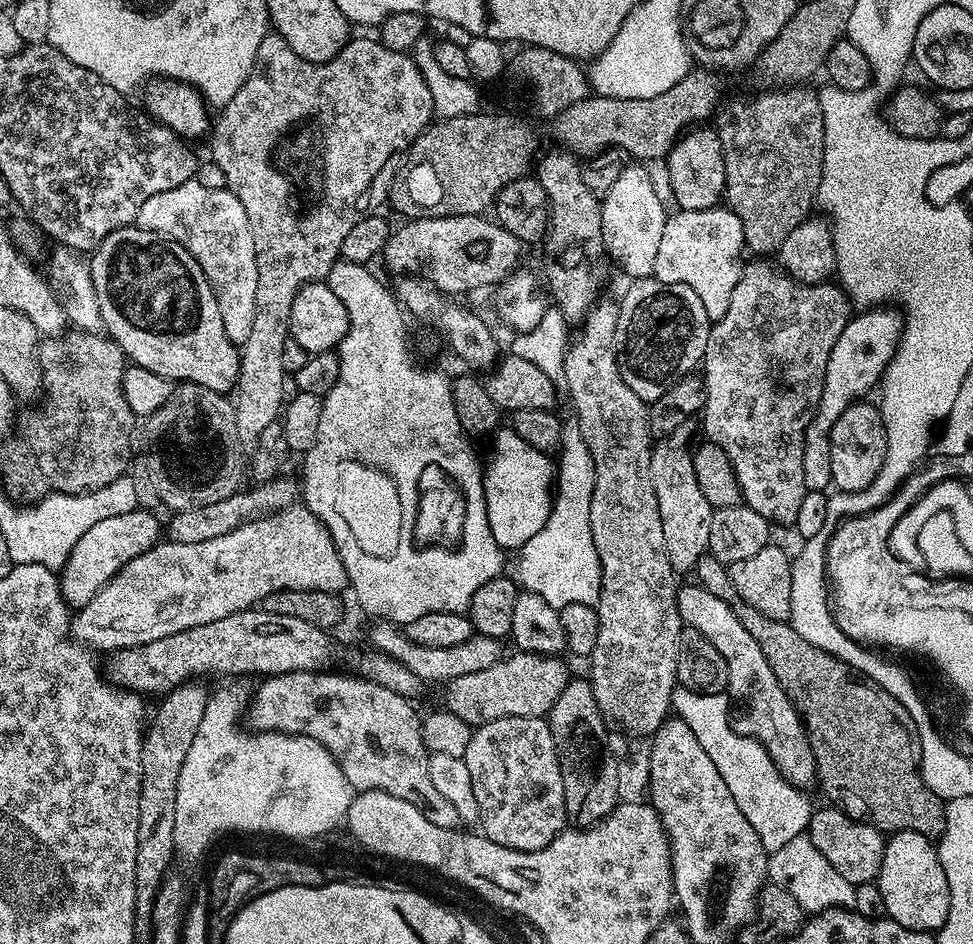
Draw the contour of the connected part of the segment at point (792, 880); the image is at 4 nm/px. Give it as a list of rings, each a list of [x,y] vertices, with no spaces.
[[[807,834],[786,842],[781,850],[771,853],[768,858],[768,877],[771,883],[782,886],[797,899],[805,913],[815,914],[831,908],[855,909],[858,904],[857,887],[848,882],[834,866],[830,865],[813,840]]]

